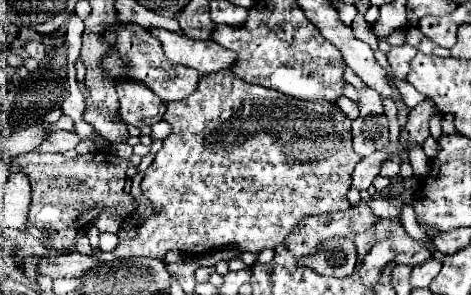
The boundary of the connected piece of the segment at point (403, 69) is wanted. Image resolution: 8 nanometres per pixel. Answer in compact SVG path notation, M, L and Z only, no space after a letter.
M392 46L386 56L388 56L390 68L394 72L394 78L406 80L410 60L414 58L414 48L410 48L410 46Z

